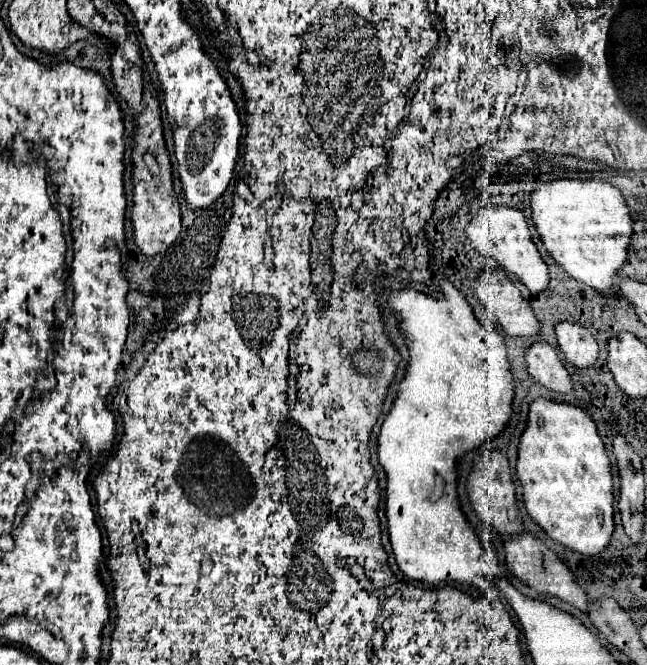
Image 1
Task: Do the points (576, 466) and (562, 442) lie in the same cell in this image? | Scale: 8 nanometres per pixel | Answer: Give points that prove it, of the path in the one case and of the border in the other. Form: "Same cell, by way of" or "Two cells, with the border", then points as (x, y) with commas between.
Same cell, by way of (574, 453)

